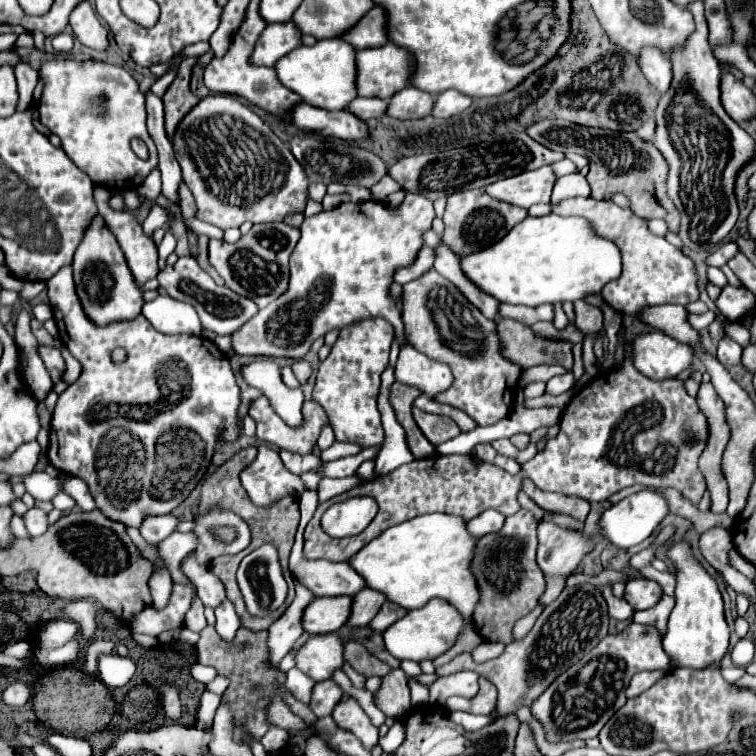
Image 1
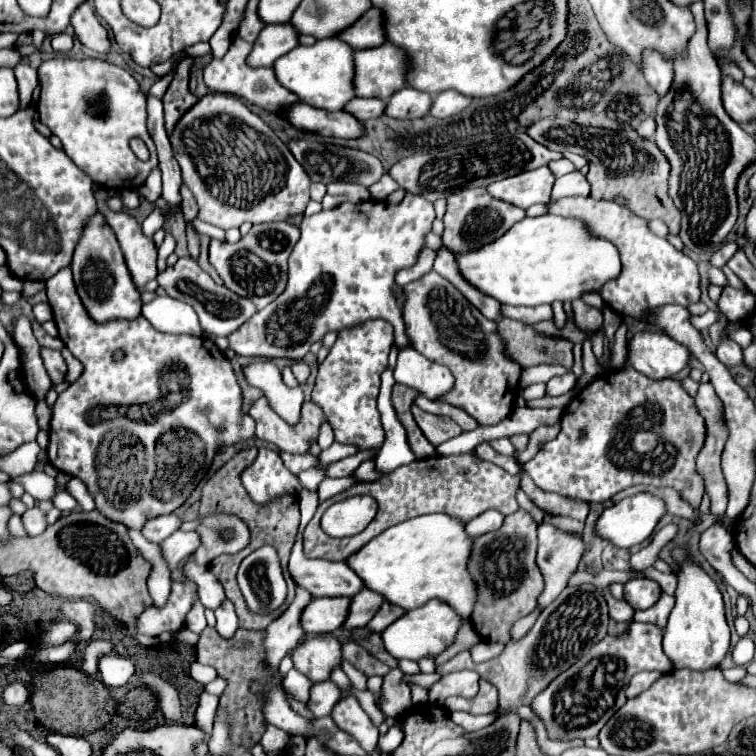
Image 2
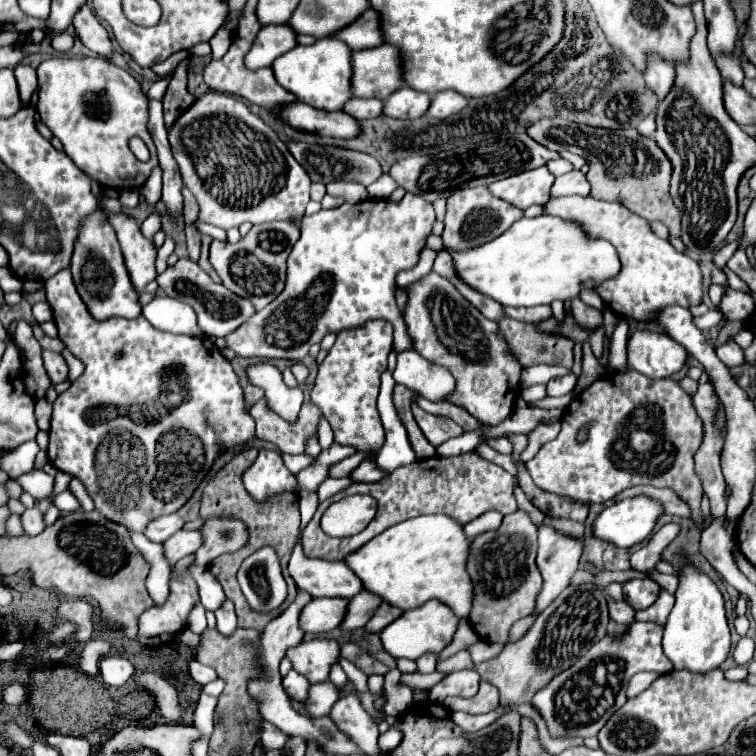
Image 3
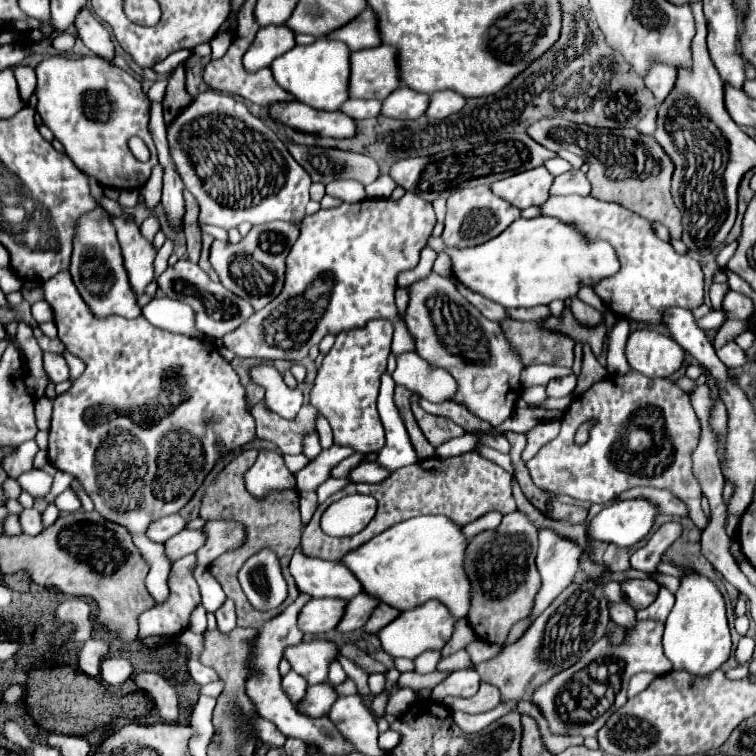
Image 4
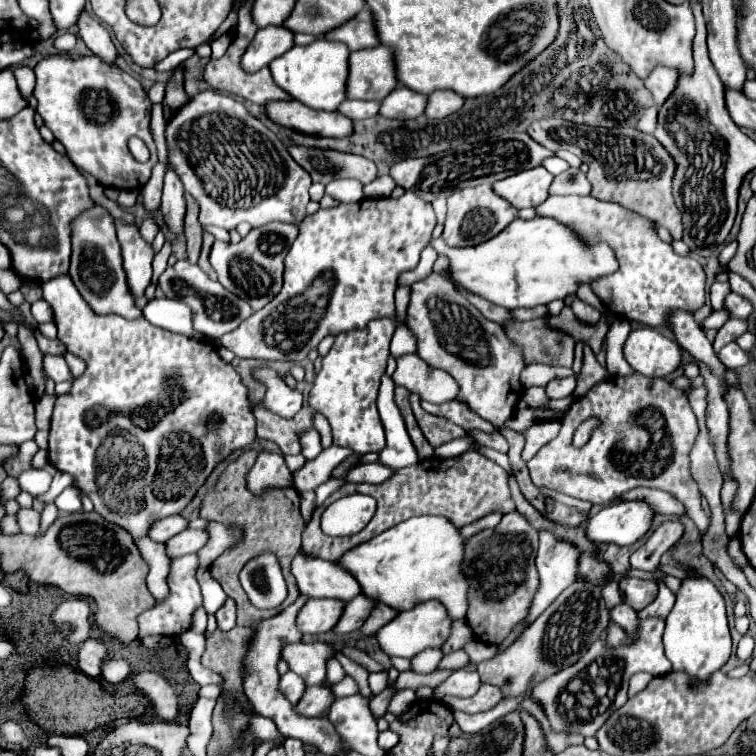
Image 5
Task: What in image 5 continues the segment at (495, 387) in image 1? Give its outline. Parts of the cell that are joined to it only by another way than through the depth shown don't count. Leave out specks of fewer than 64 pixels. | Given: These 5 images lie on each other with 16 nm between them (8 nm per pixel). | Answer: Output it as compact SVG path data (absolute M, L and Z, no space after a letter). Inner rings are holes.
M432 272L428 278L412 284L412 298L408 306L408 328L418 338L418 356L432 368L446 370L460 386L460 400L468 402L468 406L482 416L484 420L490 420L496 428L500 428L516 410L516 404L520 402L524 388L520 384L520 372L526 366L524 354L518 344L514 344L504 328L500 324L486 320L476 312L476 308L460 296L460 292L452 292L452 284L444 284L440 280L440 274Z

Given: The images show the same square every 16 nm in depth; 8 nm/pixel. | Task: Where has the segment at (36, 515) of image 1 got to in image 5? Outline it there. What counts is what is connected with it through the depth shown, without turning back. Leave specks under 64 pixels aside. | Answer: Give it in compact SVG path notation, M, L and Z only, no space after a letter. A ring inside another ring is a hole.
M20 508L18 512L16 512L16 522L18 522L18 526L20 526L20 532L22 534L36 534L38 532L38 524L40 524L40 514L36 512L36 510L24 510L24 508Z

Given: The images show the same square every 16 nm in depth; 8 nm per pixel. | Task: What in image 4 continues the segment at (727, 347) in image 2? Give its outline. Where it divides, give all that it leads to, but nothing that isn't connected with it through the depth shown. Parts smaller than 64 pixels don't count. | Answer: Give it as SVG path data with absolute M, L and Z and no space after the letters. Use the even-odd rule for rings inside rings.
M728 342L724 348L720 348L718 352L718 358L728 366L728 368L738 368L738 366L744 366L748 364L748 354L736 344L736 342Z

